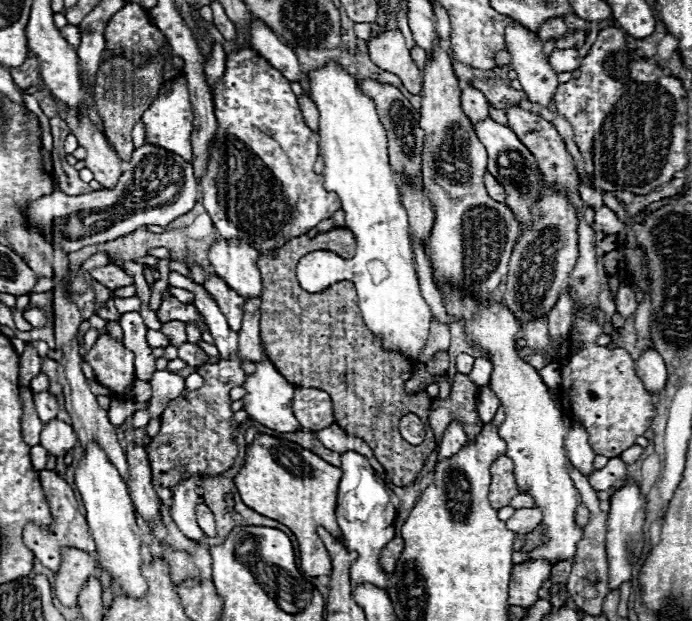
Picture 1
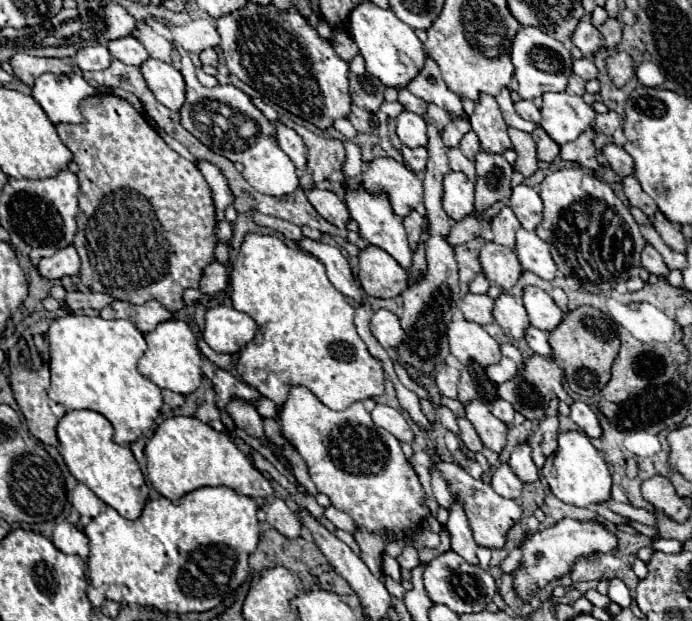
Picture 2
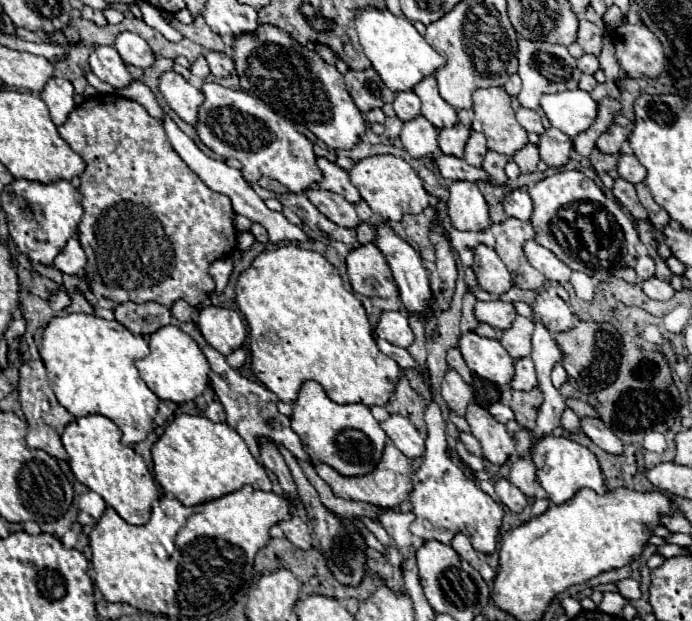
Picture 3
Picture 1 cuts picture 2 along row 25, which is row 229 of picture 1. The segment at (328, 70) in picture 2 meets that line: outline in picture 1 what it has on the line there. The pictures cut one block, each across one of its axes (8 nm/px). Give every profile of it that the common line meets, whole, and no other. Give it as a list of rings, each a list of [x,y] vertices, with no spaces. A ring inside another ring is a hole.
[[[238,48],[226,56],[226,72],[214,86],[214,114],[216,138],[208,150],[208,164],[200,186],[202,204],[222,238],[238,238],[258,252],[270,254],[270,250],[280,248],[290,238],[306,234],[342,208],[340,198],[324,190],[322,176],[312,170],[318,158],[318,134],[304,124],[290,82],[252,48]]]

